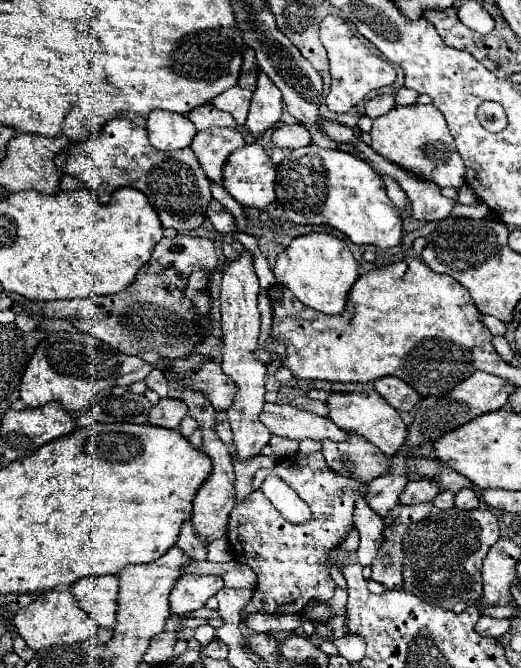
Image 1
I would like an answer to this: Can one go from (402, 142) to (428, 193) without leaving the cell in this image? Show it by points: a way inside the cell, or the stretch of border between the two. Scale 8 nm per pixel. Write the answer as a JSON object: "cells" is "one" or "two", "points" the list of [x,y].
{"cells":"two","points":[[371,145],[372,150],[375,150],[377,155],[383,156],[388,162],[396,164],[397,167],[408,171],[411,175],[416,175],[441,187]]}

